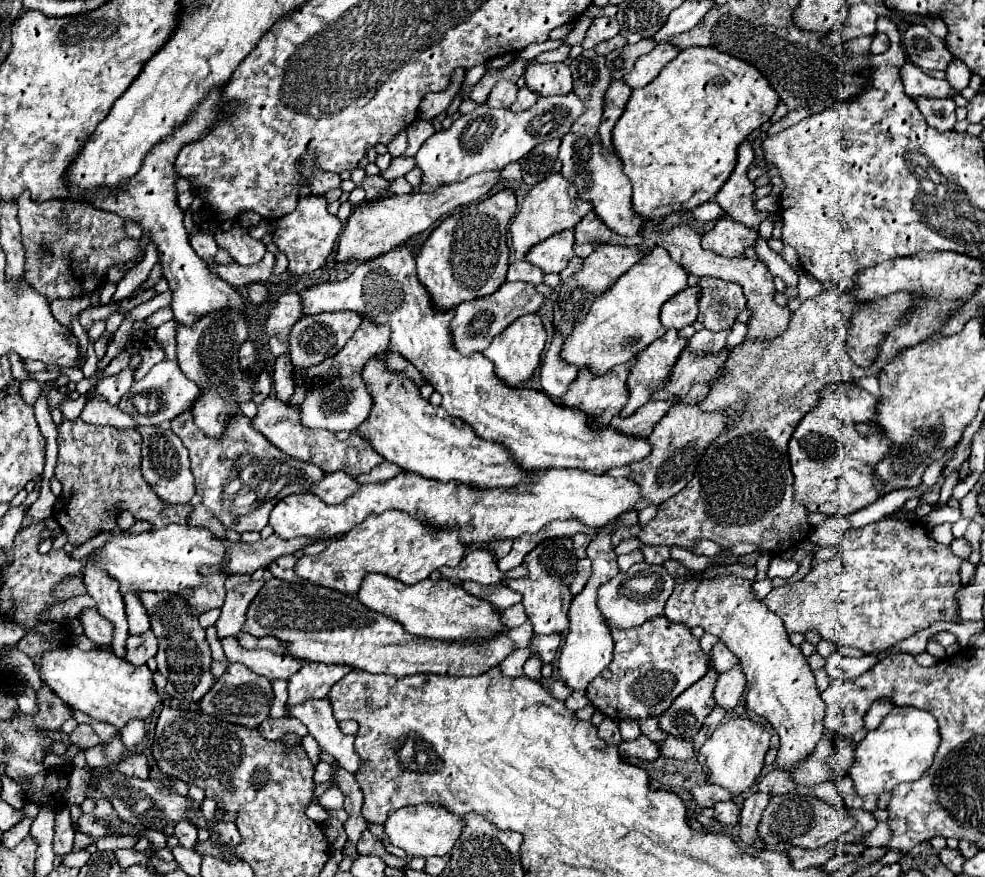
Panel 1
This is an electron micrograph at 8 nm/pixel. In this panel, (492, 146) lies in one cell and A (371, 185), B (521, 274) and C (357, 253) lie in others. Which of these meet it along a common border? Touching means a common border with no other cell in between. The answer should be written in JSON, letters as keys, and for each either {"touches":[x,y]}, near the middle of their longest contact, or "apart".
{"A":"apart","B":"apart","C":{"touches":[458,181]}}

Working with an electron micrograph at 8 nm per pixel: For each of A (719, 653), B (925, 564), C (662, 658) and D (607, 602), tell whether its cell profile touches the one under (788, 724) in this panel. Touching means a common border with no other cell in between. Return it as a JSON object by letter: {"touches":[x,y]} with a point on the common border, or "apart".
{"A":{"touches":[729,650]},"B":{"touches":[776,615]},"C":{"touches":[676,622]},"D":{"touches":[672,590]}}

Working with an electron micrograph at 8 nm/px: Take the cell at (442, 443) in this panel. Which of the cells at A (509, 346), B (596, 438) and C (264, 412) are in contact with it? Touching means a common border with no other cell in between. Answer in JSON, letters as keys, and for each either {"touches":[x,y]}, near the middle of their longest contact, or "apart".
{"A":"apart","B":{"touches":[484,438]},"C":{"touches":[370,444]}}

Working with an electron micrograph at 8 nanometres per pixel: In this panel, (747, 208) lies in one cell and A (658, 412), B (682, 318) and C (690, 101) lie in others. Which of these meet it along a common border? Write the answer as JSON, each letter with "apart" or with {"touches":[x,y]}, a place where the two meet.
{"A":"apart","B":"apart","C":{"touches":[732,170]}}

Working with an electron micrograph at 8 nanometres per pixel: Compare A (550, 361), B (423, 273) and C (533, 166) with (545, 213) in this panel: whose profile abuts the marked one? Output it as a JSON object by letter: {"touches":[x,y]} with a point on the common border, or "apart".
{"A":"apart","B":{"touches":[511,220]},"C":{"touches":[545,177]}}

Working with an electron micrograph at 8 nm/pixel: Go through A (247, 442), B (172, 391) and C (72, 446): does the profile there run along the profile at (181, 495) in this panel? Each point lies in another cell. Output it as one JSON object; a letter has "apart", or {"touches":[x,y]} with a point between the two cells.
{"A":{"touches":[188,456]},"B":{"touches":[148,425]},"C":{"touches":[148,482]}}

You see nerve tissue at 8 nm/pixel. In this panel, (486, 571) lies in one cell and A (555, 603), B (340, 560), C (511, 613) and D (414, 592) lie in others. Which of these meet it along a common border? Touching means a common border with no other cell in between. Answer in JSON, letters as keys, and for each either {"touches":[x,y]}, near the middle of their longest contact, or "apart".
{"A":{"touches":[520,578]},"B":{"touches":[452,566]},"C":"apart","D":{"touches":[446,578]}}

